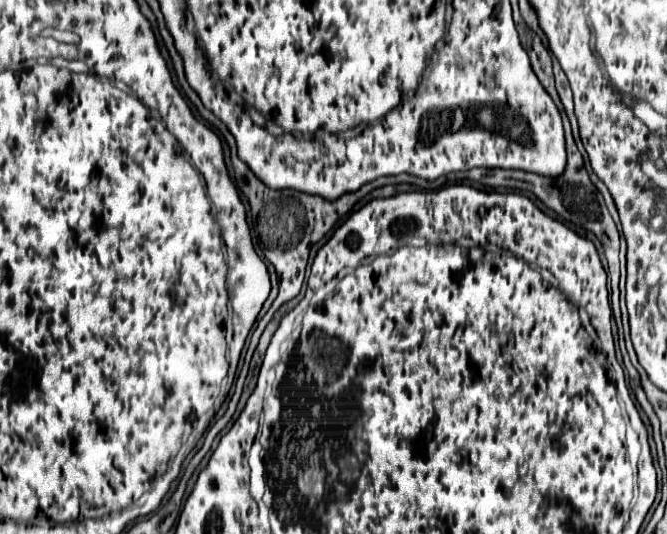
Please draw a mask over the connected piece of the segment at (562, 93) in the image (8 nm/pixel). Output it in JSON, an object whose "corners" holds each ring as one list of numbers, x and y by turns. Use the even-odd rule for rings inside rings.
{"corners":[[553,63,553,71,555,71,555,81,557,81,557,91,559,91,559,97,561,97,561,103,565,105,565,111,569,115,569,121,571,125,575,127,575,113,573,113,573,97,571,97,571,87,569,87,569,81,567,81,567,75,563,73,561,65,559,63]]}

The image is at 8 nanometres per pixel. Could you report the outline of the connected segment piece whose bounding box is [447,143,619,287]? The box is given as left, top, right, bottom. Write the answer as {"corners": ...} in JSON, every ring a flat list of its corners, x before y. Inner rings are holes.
{"corners":[[567,143,567,171,559,179,547,179,541,175,531,175,525,171,507,171,507,169,469,169,469,171,459,171,459,173,447,175,447,181,465,181,465,179,481,183,483,187,491,187,491,189,511,189,513,187,517,191,531,191,537,199,541,199,551,211,555,211,565,221,593,231,605,249,605,257,609,261,609,279,617,287,617,281,619,281,619,231,615,227,613,217,607,211,603,195,595,189,595,185,589,179,585,165,583,165,583,157,575,143]]}

